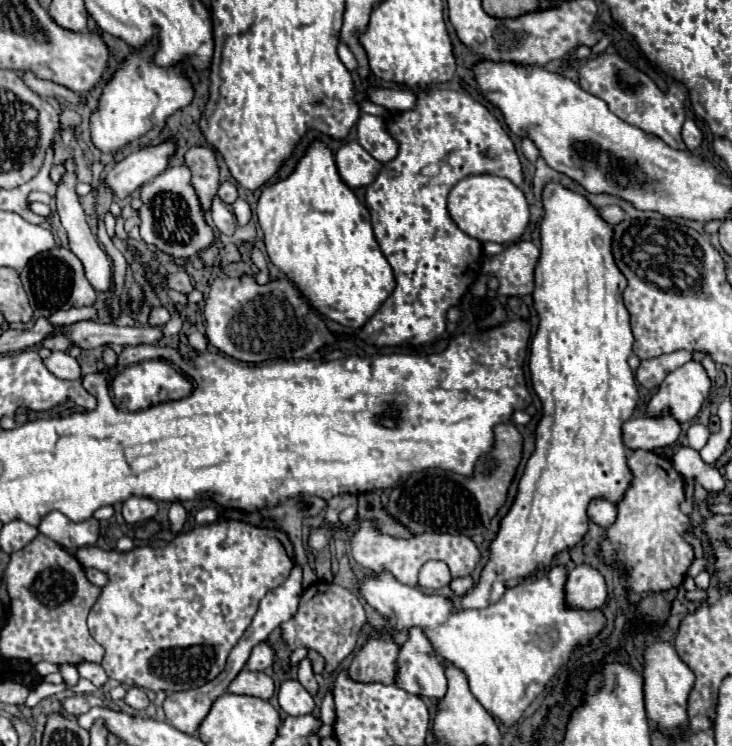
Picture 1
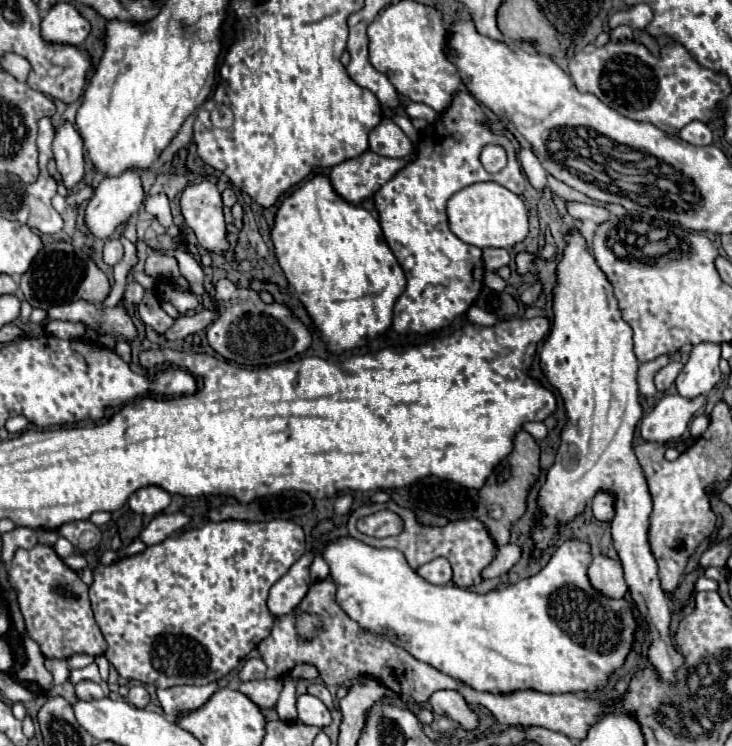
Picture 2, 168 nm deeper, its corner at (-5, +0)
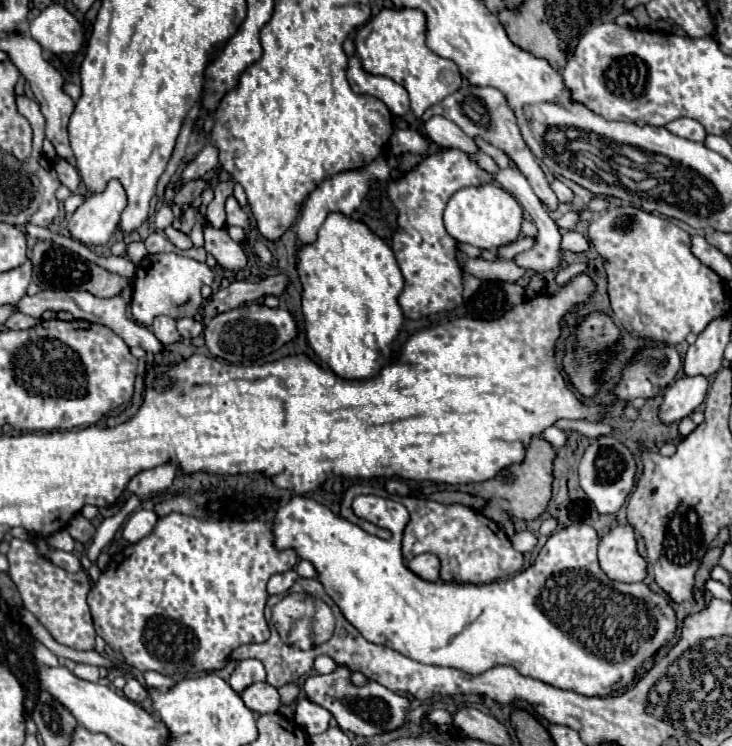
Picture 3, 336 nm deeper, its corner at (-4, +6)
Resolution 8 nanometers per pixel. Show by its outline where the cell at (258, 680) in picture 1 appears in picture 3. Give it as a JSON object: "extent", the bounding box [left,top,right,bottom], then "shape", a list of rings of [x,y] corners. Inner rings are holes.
{"extent":[242,682,280,714],"shape":[[[254,682],[250,684],[242,694],[244,704],[258,712],[258,714],[270,714],[270,712],[278,712],[280,708],[280,694],[278,688],[274,688],[268,682]]]}

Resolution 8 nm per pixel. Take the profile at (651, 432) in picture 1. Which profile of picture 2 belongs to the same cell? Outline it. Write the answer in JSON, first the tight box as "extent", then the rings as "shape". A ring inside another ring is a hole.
{"extent":[641,394,705,442],"shape":[[[669,394],[657,402],[657,406],[641,420],[641,436],[647,442],[669,442],[679,438],[689,424],[689,416],[705,404],[705,396],[693,400],[683,398],[681,394]]]}

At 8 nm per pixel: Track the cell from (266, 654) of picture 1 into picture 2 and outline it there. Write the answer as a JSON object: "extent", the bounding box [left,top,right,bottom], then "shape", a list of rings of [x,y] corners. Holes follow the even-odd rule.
{"extent":[239,658,267,680],"shape":[[[251,658],[247,660],[247,664],[241,668],[239,672],[239,680],[263,680],[265,678],[265,670],[267,666],[263,664],[261,658]]]}

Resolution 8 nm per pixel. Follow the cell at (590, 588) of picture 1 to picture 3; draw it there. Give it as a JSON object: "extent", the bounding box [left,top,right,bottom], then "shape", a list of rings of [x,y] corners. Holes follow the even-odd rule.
{"extent":[598,526,648,582],"shape":[[[618,526],[600,540],[598,562],[604,574],[614,582],[642,582],[648,574],[646,562],[636,550],[632,526]]]}

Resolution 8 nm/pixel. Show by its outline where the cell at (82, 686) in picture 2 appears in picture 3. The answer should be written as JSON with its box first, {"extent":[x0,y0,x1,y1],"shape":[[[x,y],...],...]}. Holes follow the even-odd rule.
{"extent":[74,664,98,682],"shape":[[[76,664],[74,674],[76,674],[78,678],[82,678],[82,680],[98,682],[98,668],[96,668],[96,666],[90,666],[90,664]]]}

